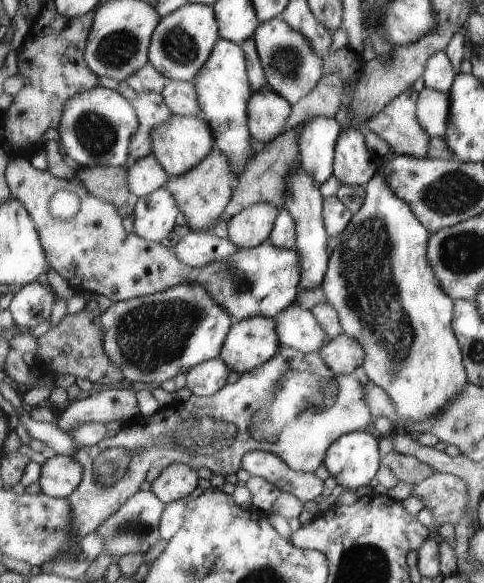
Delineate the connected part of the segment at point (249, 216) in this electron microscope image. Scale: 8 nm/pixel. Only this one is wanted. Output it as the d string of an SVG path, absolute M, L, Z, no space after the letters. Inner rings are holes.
M268 201L253 204L227 222L228 238L240 249L260 246L271 238L281 208Z

